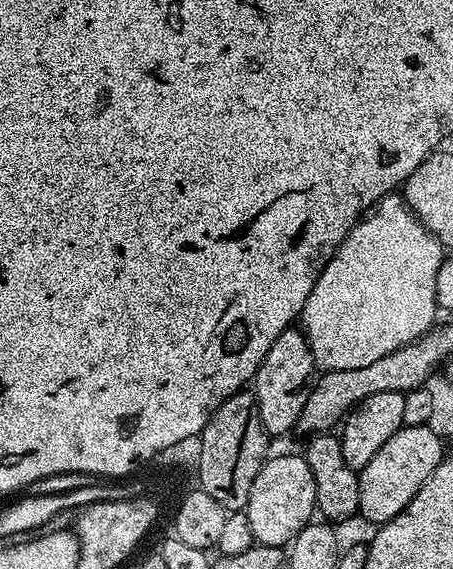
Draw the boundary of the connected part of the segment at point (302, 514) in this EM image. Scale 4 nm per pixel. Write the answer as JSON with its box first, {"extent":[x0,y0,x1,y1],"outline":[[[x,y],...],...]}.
{"extent":[244,453,317,547],"outline":[[[301,453],[282,454],[279,458],[267,457],[252,484],[244,513],[257,545],[285,547],[304,527],[310,525],[317,504],[316,480],[305,457]]]}

